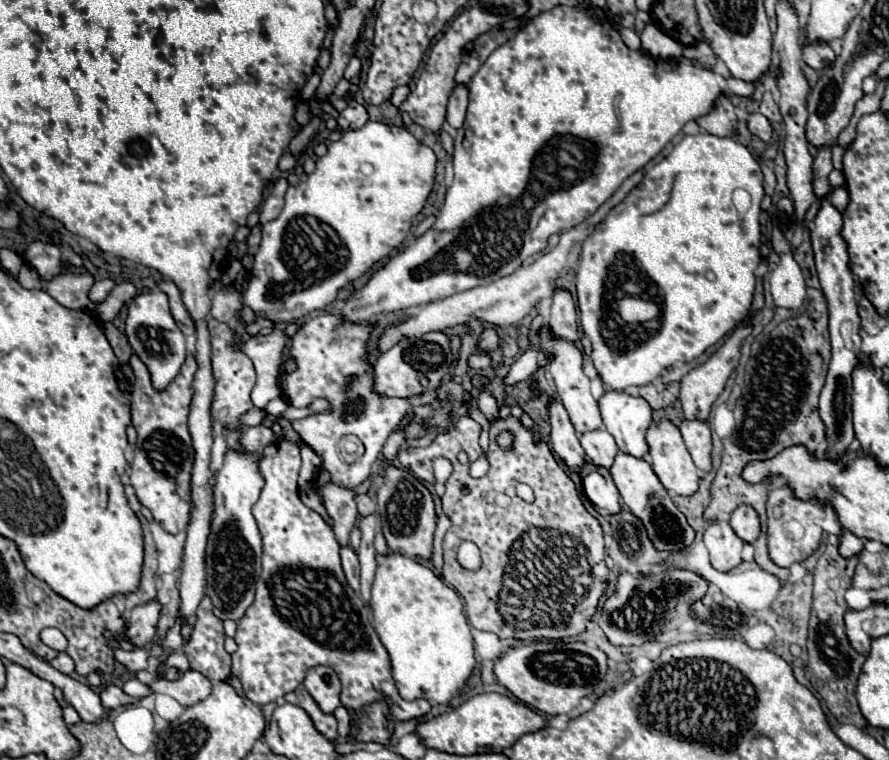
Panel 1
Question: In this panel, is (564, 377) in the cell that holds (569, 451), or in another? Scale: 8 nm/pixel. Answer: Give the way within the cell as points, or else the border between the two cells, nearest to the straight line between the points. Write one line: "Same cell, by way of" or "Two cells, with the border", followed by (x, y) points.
Two cells, with the border (557, 400), (563, 403), (571, 419), (571, 424), (575, 427), (575, 432), (578, 435)

